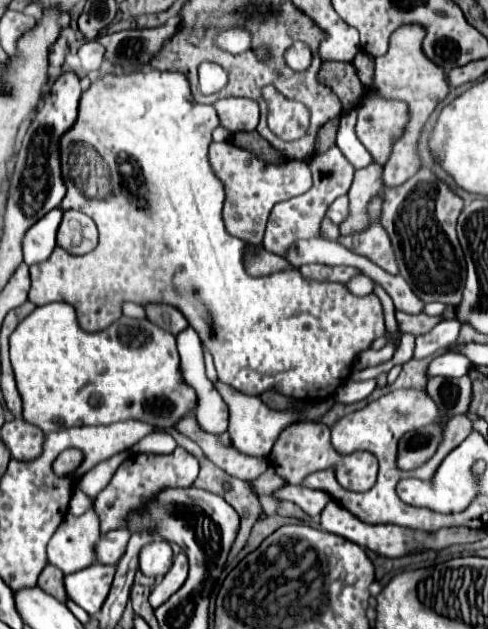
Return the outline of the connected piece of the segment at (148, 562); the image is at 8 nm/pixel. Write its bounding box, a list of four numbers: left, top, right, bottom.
[141,538,173,578]

